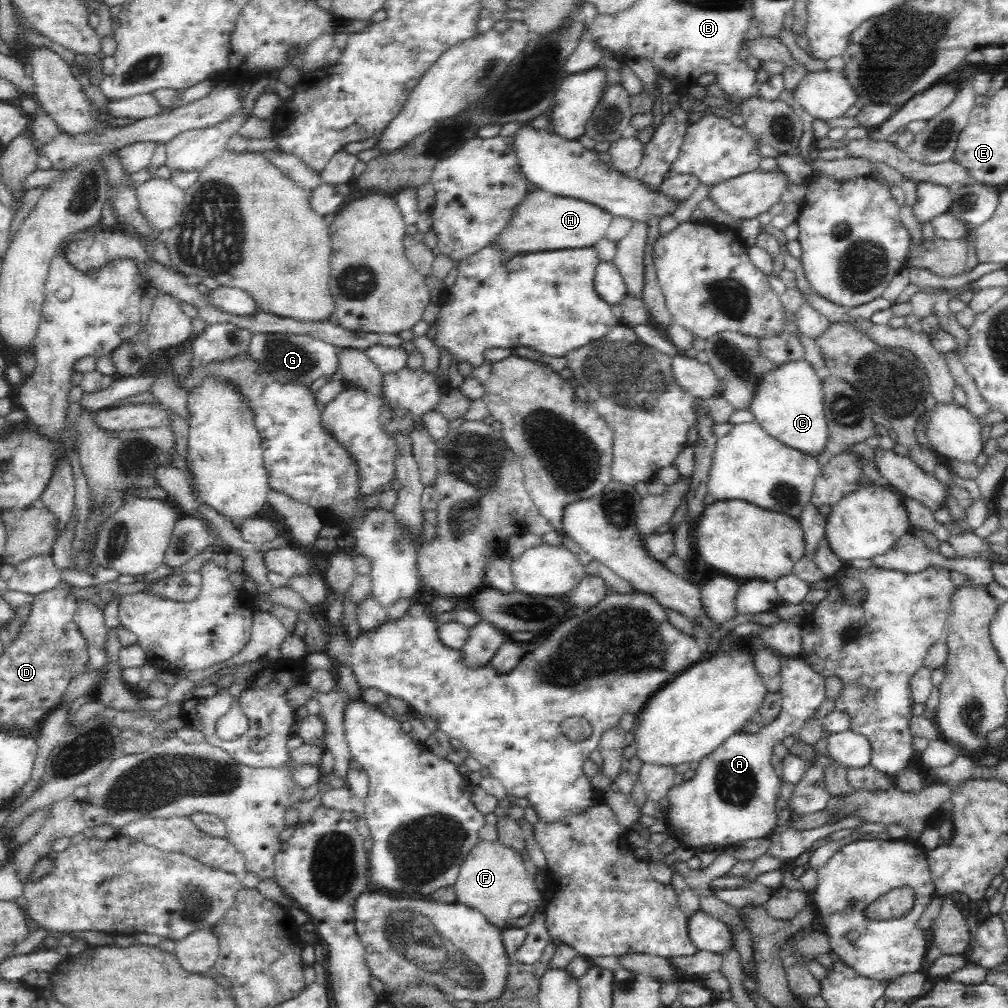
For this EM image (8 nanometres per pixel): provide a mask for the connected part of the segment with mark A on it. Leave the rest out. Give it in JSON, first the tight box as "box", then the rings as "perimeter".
{"box":[666,657,827,850],"perimeter":[[[783,657],[781,669],[782,684],[779,693],[782,697],[779,716],[772,722],[761,724],[760,730],[754,734],[738,732],[729,736],[724,742],[705,756],[696,769],[696,775],[683,781],[668,792],[666,800],[669,803],[666,808],[666,816],[670,820],[668,834],[676,837],[680,845],[697,850],[706,846],[721,846],[723,848],[737,845],[745,840],[764,838],[774,832],[778,815],[776,803],[780,796],[781,783],[772,767],[772,756],[777,744],[783,744],[783,740],[795,735],[797,740],[799,732],[808,724],[817,723],[816,711],[827,699],[826,679],[800,657]]]}

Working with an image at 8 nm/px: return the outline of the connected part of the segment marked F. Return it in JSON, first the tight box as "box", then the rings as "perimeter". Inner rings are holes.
{"box":[453,839,543,929],"perimeter":[[[499,839],[494,842],[480,841],[468,852],[453,887],[458,902],[479,910],[488,922],[500,929],[527,926],[533,920],[534,913],[543,906],[542,891],[536,889],[533,876],[524,867],[522,857]],[[515,902],[527,904],[527,911],[520,916],[512,915],[510,907]]]}

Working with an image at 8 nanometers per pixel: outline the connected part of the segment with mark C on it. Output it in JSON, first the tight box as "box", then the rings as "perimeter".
{"box":[749,359,829,456],"perimeter":[[[805,359],[776,365],[769,373],[766,373],[758,382],[756,394],[751,400],[749,410],[754,414],[755,421],[772,438],[779,440],[782,444],[812,456],[820,455],[825,449],[829,430],[824,410],[822,383],[816,371]]]}

